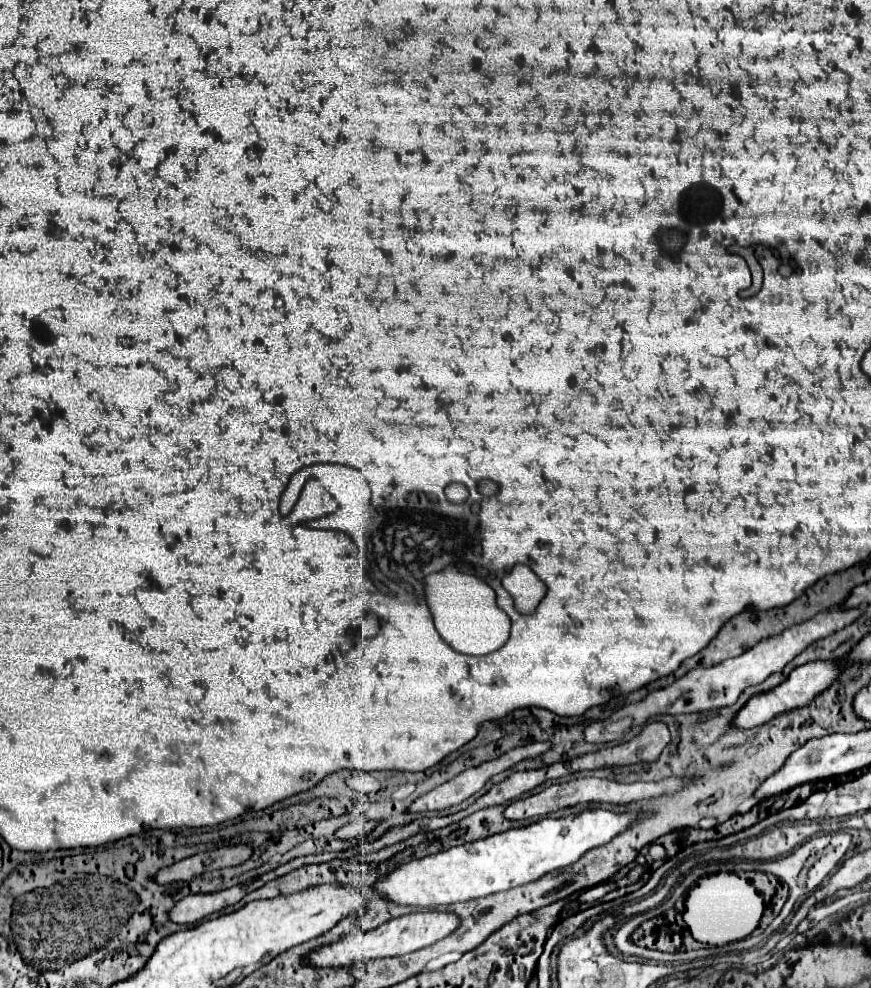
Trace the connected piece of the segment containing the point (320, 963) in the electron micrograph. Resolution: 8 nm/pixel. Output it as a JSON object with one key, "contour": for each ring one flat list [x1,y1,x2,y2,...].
{"contour":[[417,911,417,913,409,913,409,915,403,915,403,917,391,919,391,921,383,923,381,927,377,927,373,931,349,933,339,943,327,945,327,947,319,949,317,953,311,953,307,959,309,959,311,965,317,965,317,967,345,967,345,965,353,965,357,961,369,961,369,959,381,959,381,957,393,957,393,955,407,955,407,953,413,953,413,951,423,949,427,945,433,945,439,939,451,935,459,925,461,925,461,919,459,919,457,913,451,913,451,911]]}

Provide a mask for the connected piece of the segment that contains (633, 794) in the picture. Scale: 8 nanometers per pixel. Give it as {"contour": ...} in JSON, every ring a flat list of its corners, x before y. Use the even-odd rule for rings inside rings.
{"contour":[[585,777,585,779,573,779,569,783,555,783,547,789,543,789,541,793,537,795,531,795,531,797,523,797,515,803,511,803,507,809,505,809,505,817,507,819,531,819,531,817,545,817,545,815,551,815,553,811,557,809,563,809,563,807,571,807,571,805,577,805,581,801,607,801,607,803,631,803,631,801,639,801,639,799,651,799,651,797,657,797,657,795,663,795,663,793,673,793,677,791,679,787,683,787,683,779,663,779,659,783,617,783,617,781,611,781,611,779,599,779,599,777]]}

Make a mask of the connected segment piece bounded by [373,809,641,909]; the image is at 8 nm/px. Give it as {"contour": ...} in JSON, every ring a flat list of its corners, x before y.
{"contour":[[591,809,559,819,545,817,527,827,515,827,487,839,451,847,425,859,409,861,387,877,379,879,373,887,393,903,421,909,485,897,489,893,507,891,517,885,537,881,555,869,563,869,575,863,589,849,609,843,639,819,639,813,615,813,607,809]]}

